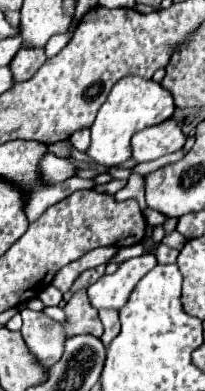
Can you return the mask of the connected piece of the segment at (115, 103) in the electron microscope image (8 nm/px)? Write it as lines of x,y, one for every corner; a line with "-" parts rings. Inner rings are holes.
128,76
118,80
92,124
92,142
90,148
86,150
86,156
106,168
124,164
130,158
130,138
148,126
156,126
168,120
172,112
174,112
172,96
154,80
144,80
140,76

